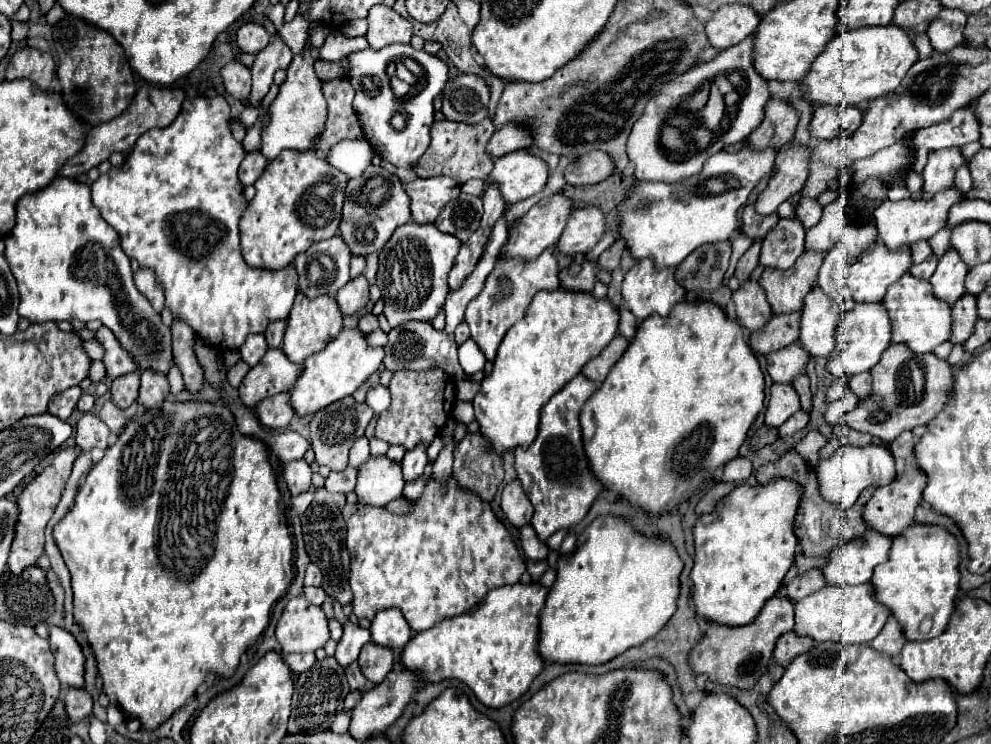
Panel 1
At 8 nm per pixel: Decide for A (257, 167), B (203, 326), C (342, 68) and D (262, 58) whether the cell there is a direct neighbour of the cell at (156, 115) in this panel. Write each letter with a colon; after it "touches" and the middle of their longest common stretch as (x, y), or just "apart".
A: apart
B: touches (158, 127)
C: apart
D: apart

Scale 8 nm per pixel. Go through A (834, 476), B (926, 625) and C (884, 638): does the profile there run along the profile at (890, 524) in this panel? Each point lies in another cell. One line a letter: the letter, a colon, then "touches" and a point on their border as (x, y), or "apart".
A: touches (886, 484)
B: touches (903, 531)
C: apart

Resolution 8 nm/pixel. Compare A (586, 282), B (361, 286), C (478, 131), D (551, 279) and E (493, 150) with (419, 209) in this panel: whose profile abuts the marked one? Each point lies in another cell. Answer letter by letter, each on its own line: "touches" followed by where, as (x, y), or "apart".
A: apart
B: apart
C: touches (441, 175)
D: apart
E: apart

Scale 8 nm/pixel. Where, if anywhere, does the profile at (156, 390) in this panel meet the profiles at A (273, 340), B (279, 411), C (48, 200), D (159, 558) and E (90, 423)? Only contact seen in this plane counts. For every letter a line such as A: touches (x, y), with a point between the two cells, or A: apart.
A: apart
B: apart
C: touches (155, 373)
D: touches (156, 407)
E: apart

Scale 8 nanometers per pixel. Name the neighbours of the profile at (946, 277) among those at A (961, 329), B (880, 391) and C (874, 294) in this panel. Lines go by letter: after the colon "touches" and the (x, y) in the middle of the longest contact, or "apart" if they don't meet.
A: touches (958, 299)
B: apart
C: apart

